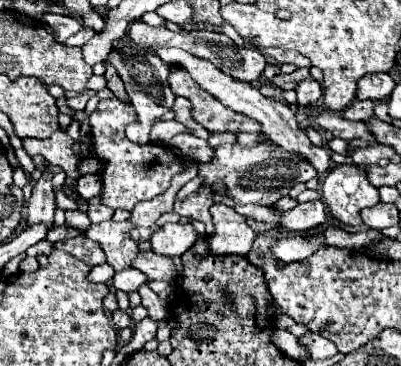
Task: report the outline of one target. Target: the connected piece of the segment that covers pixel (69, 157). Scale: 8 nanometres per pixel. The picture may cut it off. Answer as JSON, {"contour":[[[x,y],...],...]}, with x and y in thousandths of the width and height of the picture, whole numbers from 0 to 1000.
{"contour":[[[137,358],[127,369],[127,380],[117,385],[92,385],[92,380],[67,377],[55,383],[62,396],[62,413],[82,429],[82,423],[107,423],[127,451],[152,456],[167,473],[167,495],[162,505],[172,511],[192,511],[192,489],[197,489],[197,440],[202,429],[182,413],[182,380],[167,363]]]}

